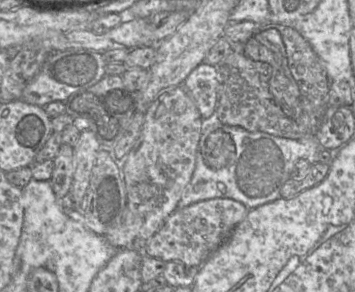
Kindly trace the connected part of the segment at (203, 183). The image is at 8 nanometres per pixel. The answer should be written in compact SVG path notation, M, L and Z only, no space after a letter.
M215 110L213 116L202 119L202 134L198 143L196 166L192 178L177 204L177 209L183 209L194 203L214 198L229 198L239 201L249 210L275 201L281 198L281 188L290 179L296 161L306 159L319 146L316 137L294 140L225 125L216 117Z

